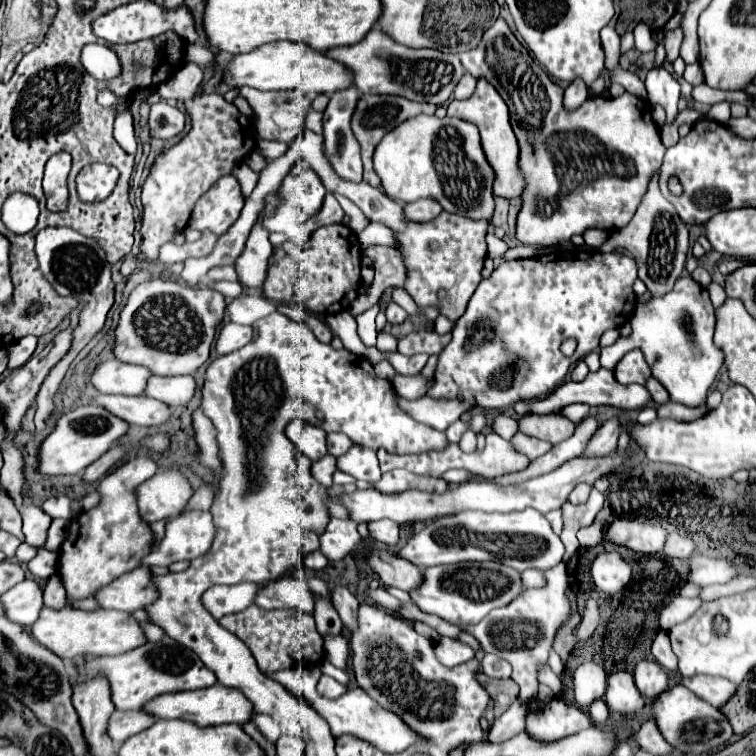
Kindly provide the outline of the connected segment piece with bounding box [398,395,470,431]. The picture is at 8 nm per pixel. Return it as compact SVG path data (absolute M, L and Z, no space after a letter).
M428 395L418 399L418 401L406 401L400 399L398 401L400 407L410 413L416 421L426 423L438 431L446 431L448 425L452 425L462 413L466 413L470 409L470 405L466 401L434 401Z

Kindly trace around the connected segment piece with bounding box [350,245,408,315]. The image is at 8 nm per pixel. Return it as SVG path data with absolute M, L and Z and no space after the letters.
M370 245L366 249L366 255L370 259L374 259L374 271L376 271L376 277L370 285L370 289L366 291L366 295L358 295L356 301L352 301L350 305L350 313L358 315L370 307L374 307L384 289L390 289L390 287L404 287L404 281L408 277L408 269L406 269L406 263L404 263L404 255L400 249L394 249L394 247L376 247L376 245Z

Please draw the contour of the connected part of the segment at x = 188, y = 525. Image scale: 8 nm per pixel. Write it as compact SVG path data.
M186 511L166 523L166 535L158 549L144 557L142 565L170 567L176 561L192 561L208 553L216 537L216 525L208 511Z

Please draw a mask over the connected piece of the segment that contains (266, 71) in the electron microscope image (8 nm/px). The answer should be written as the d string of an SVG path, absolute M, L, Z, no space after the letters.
M276 41L262 45L250 53L236 55L228 67L224 69L228 83L234 87L254 87L260 91L288 91L288 89L300 89L304 95L332 95L340 89L352 87L352 73L340 65L340 61L332 61L322 51L312 49L304 43L292 43L292 41Z

